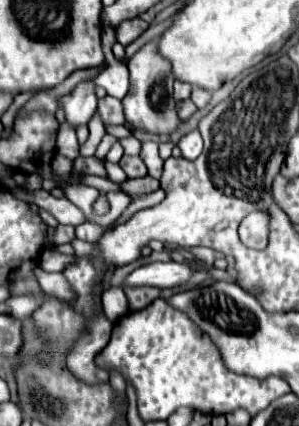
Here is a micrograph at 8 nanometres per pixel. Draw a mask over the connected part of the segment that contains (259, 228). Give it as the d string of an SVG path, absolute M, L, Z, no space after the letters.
M253 211L239 225L239 237L247 247L265 249L269 241L269 211Z

